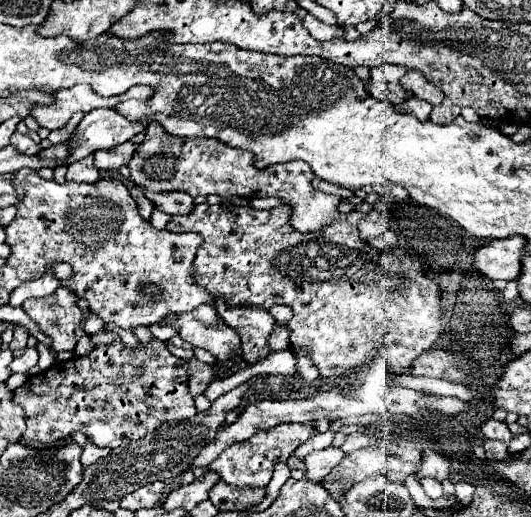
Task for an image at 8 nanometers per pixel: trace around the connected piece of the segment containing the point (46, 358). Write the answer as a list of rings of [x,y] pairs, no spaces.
[[[40,342],[37,343],[36,349],[39,354],[38,366],[40,369],[45,371],[51,368],[56,362],[56,357],[52,350]]]

